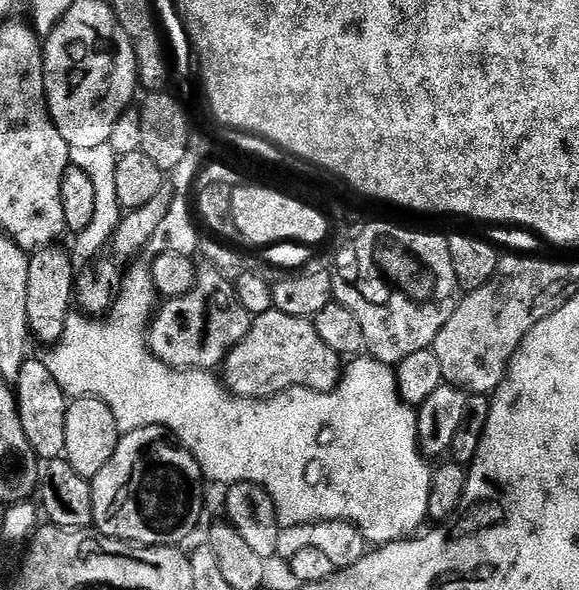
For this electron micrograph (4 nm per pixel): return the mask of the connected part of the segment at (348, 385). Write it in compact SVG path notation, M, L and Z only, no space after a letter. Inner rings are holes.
M139 261L132 263L134 266L130 268L125 283L120 283L119 293L114 297L107 316L86 316L81 312L70 313L61 338L52 343L50 350L53 351L49 355L44 355L43 360L47 364L47 368L51 368L51 376L55 376L59 388L63 388L65 395L70 399L98 398L103 400L103 404L107 404L107 408L111 408L111 412L115 412L115 424L121 429L122 434L129 434L132 430L138 430L144 426L164 426L170 435L176 438L177 434L176 441L184 446L189 455L197 461L202 475L210 483L213 481L225 482L224 484L235 482L259 484L269 493L271 500L277 506L277 519L282 531L292 532L303 526L318 524L317 522L326 522L326 524L348 522L356 525L366 543L384 544L402 541L406 536L416 535L422 529L420 526L427 522L429 518L427 500L431 496L433 475L430 467L425 467L427 465L426 459L422 455L420 446L417 445L417 415L412 407L401 401L400 392L397 391L397 376L394 367L384 366L383 363L372 356L357 356L350 361L353 362L350 366L348 363L344 367L341 383L338 384L337 389L331 390L327 394L320 394L317 390L305 390L301 386L292 386L290 390L275 394L268 400L241 398L240 395L233 393L216 373L208 370L174 370L168 362L158 358L153 353L149 344L148 333L155 317L155 307L158 305L159 295L157 289L153 286L150 263Z

